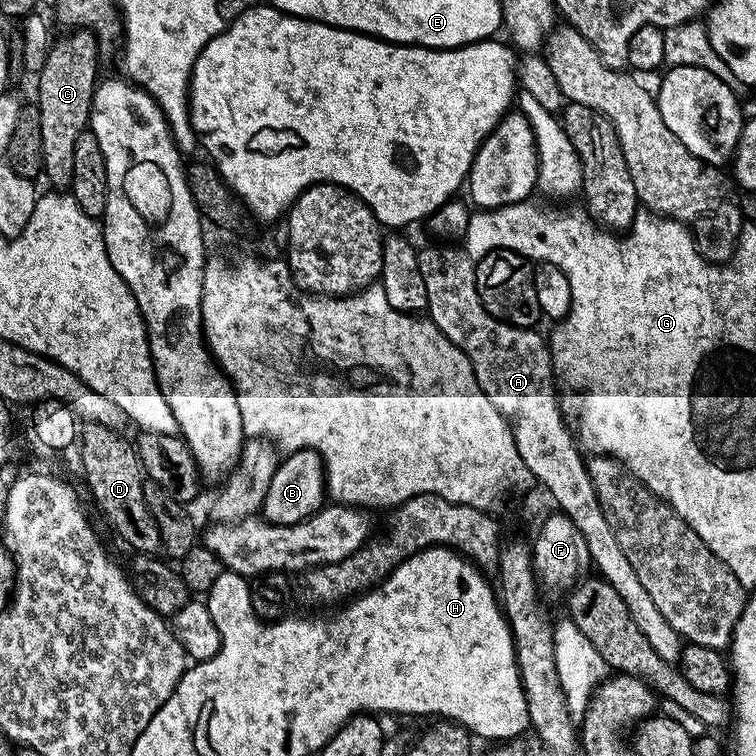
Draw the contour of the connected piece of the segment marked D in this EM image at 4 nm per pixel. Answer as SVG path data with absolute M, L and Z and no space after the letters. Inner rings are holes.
M85 423L82 428L80 464L84 467L84 480L96 508L104 515L112 532L136 554L156 554L161 551L160 531L144 501L146 479L135 447L120 437L121 433L105 424ZM84 440L84 445L83 444Z

